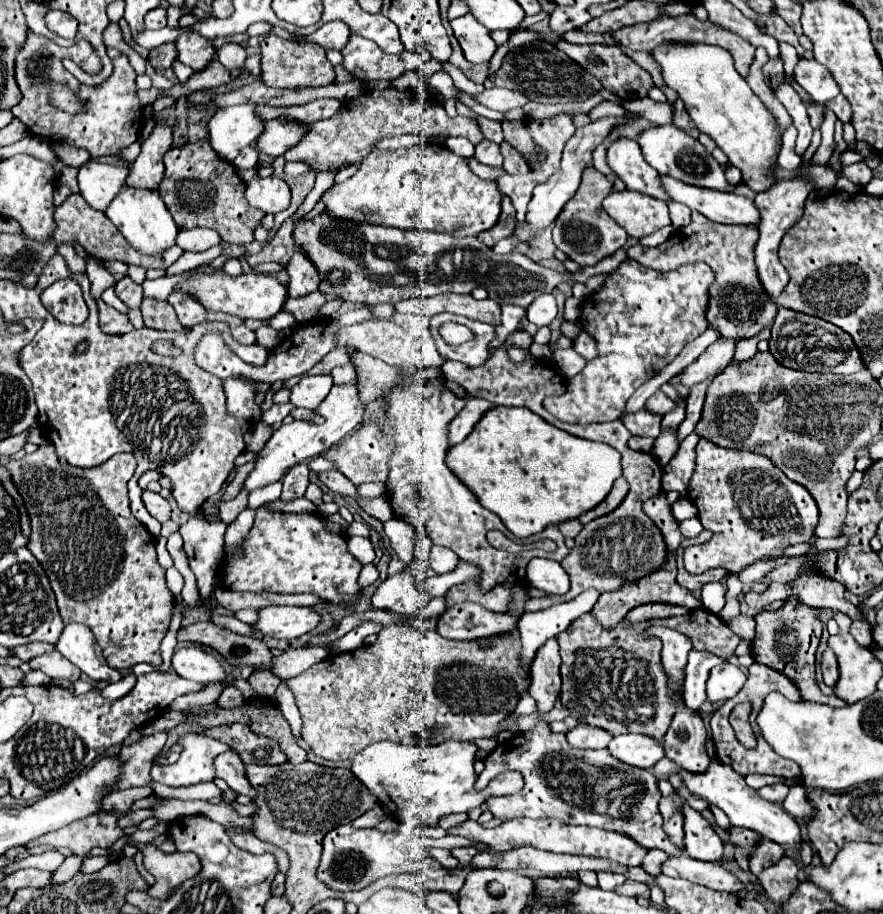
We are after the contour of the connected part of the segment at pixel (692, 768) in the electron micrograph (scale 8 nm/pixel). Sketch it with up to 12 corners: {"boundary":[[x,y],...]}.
{"boundary":[[678,711],[664,735],[666,757],[684,771],[710,765],[700,715]]}

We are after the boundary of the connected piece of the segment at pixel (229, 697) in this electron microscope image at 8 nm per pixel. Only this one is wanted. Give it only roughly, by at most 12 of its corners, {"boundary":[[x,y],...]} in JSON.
{"boundary":[[235,686],[225,688],[217,701],[223,708],[240,707],[243,696]]}

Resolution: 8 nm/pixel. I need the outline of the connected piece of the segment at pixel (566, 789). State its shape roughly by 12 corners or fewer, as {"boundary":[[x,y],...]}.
{"boundary":[[544,719],[498,743],[476,781],[518,771],[492,815],[622,831],[684,855],[648,769],[576,749]]}

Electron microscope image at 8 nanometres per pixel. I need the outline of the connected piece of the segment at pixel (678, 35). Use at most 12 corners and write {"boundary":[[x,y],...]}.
{"boundary":[[692,13],[612,33],[628,49],[666,43],[720,45],[748,75],[754,45]]}

